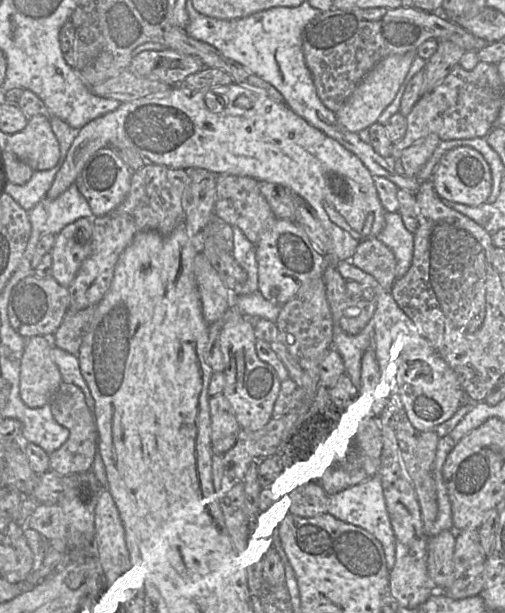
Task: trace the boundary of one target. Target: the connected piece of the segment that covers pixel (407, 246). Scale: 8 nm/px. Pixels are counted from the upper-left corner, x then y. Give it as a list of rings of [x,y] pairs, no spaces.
[[[398,212],[385,214],[385,225],[377,238],[386,245],[396,259],[396,274],[400,278],[409,270],[414,249],[414,235],[406,229]]]

